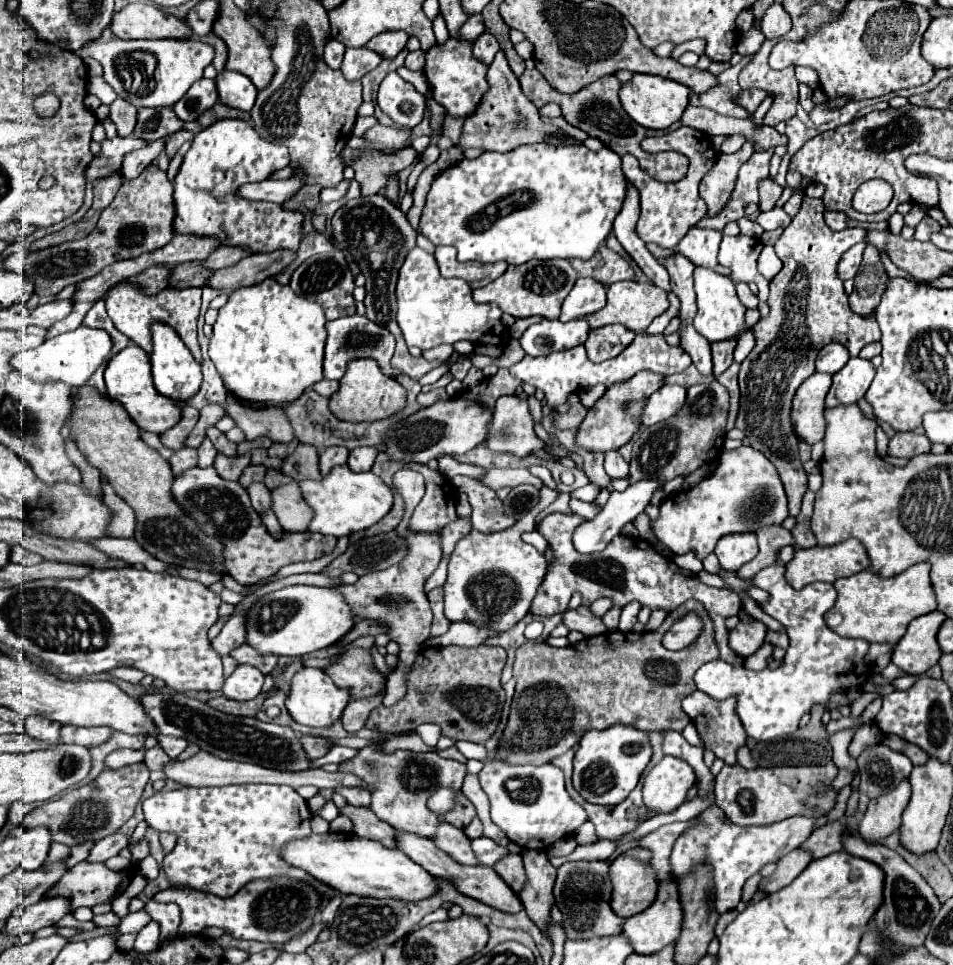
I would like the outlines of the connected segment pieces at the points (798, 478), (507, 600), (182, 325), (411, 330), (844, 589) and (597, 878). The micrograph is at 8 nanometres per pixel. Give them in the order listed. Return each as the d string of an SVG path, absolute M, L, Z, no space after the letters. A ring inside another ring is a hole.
M804 197L800 213L774 245L784 267L770 281L770 315L754 327L756 347L740 365L740 413L736 427L744 431L748 443L764 453L778 469L788 495L788 509L794 517L808 491L808 475L798 459L800 439L790 423L792 397L814 373L814 359L824 345L840 341L850 351L850 357L858 357L864 345L880 339L876 315L852 313L836 271L840 257L856 243L866 241L866 233L866 229L832 231L824 223L822 199Z
M544 486L540 490L537 505L526 517L518 519L512 527L496 533L480 533L472 529L464 539L460 539L460 545L456 545L456 553L448 561L448 579L444 585L444 603L446 603L444 615L450 621L470 621L476 625L492 625L498 631L506 631L508 627L524 619L536 595L536 589L544 579L548 563L532 545L522 541L522 533L534 531L534 517L552 504L560 494ZM496 573L504 573L504 575L496 575ZM490 577L506 579L508 587L500 591L498 587L484 585L486 579Z
M122 281L122 283L108 289L104 301L106 301L108 317L114 321L116 329L124 331L136 345L146 349L146 353L150 353L148 325L152 323L152 319L160 319L160 321L168 323L170 327L174 327L176 333L180 335L180 339L184 339L186 347L196 357L196 361L202 361L200 347L196 341L196 321L198 321L198 311L200 311L200 297L202 297L200 287L186 287L186 289L166 287L156 295L146 295L140 285L136 285L132 281Z
M414 247L408 253L396 287L398 297L398 325L404 333L406 345L432 349L442 343L454 345L460 339L470 339L476 345L508 345L510 333L500 321L500 307L496 303L476 303L472 289L464 279L444 279L438 271L434 255Z
M916 563L892 579L882 579L866 569L834 581L838 599L836 605L825 614L827 626L842 637L864 639L868 643L898 643L912 619L936 609L936 599L928 573L928 563Z
M574 861L564 863L558 869L554 897L562 911L562 927L568 939L592 939L592 937L612 937L622 933L622 917L616 917L610 909L610 877L606 861Z

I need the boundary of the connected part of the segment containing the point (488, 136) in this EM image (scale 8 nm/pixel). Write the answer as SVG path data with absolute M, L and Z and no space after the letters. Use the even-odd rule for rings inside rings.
M502 49L496 53L496 57L488 69L488 83L490 83L490 89L484 95L480 109L476 109L476 113L464 121L462 135L458 141L458 147L462 151L470 149L470 147L478 147L484 151L506 153L508 149L514 149L516 145L540 143L540 141L544 141L546 133L560 133L558 127L542 123L536 107L528 101L528 97L524 97L518 77L510 69Z

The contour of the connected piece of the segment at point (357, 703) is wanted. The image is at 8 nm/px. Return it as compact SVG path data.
M381 692L375 696L366 697L366 699L352 699L352 701L346 705L344 713L342 713L344 729L350 731L350 733L362 729L366 717L370 715L370 711L382 704L384 696L385 693Z

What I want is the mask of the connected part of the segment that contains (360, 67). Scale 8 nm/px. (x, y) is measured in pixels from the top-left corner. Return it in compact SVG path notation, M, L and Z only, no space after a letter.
M348 47L340 71L346 79L362 79L368 71L378 67L382 57L366 47Z

